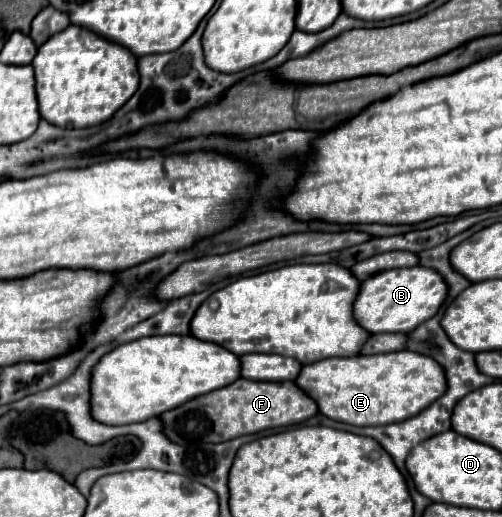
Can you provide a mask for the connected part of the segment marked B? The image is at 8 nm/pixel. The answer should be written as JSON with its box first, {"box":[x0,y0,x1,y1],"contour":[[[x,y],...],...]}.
{"box":[352,266,446,334],"contour":[[[424,266],[402,268],[402,270],[386,270],[368,278],[360,284],[358,296],[352,306],[354,320],[370,334],[382,332],[400,332],[408,334],[414,326],[430,320],[446,298],[446,282],[434,274],[434,270],[426,270]]]}

